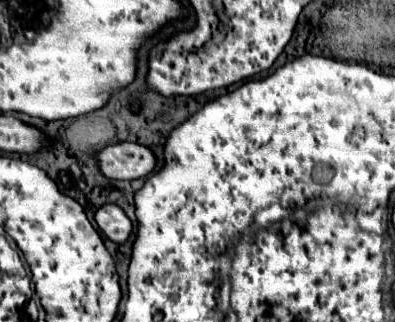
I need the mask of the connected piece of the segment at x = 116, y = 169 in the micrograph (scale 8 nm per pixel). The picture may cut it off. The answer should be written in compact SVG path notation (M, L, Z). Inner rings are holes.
M135 142L109 144L97 152L97 168L109 180L135 180L155 168L155 156L147 146Z

